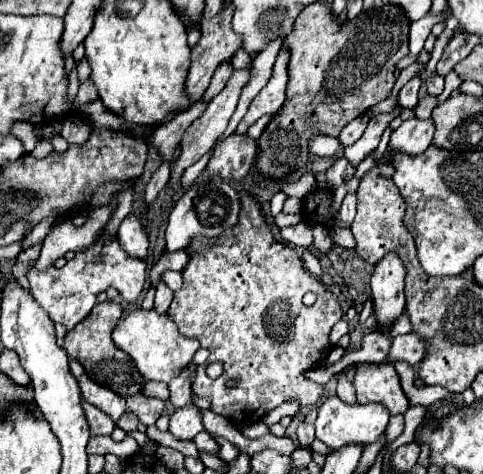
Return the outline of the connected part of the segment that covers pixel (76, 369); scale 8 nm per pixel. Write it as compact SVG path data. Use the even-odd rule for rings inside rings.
M71 361L71 373L73 373L75 379L79 381L83 399L89 401L91 405L99 407L99 409L101 409L103 413L107 413L113 421L117 421L117 419L127 411L125 399L119 397L117 393L113 393L111 389L105 389L105 387L93 383L93 381L87 377L87 373L85 373L85 369L81 367L79 361Z

